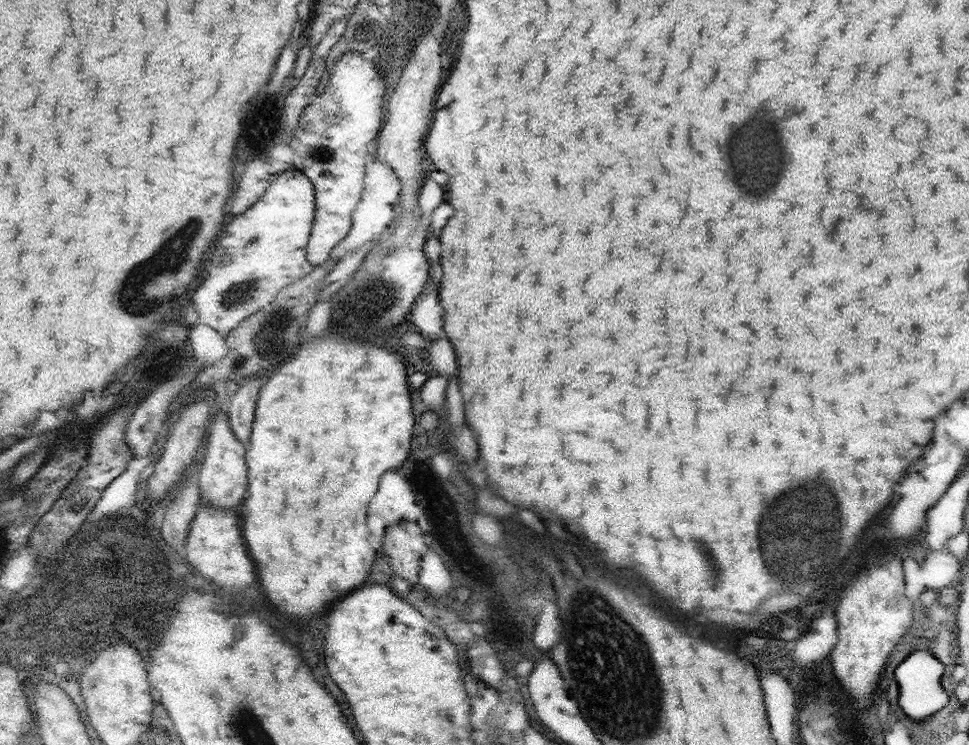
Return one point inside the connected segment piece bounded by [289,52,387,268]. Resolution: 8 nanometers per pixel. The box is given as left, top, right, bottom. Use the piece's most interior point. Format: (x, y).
(331, 145)

